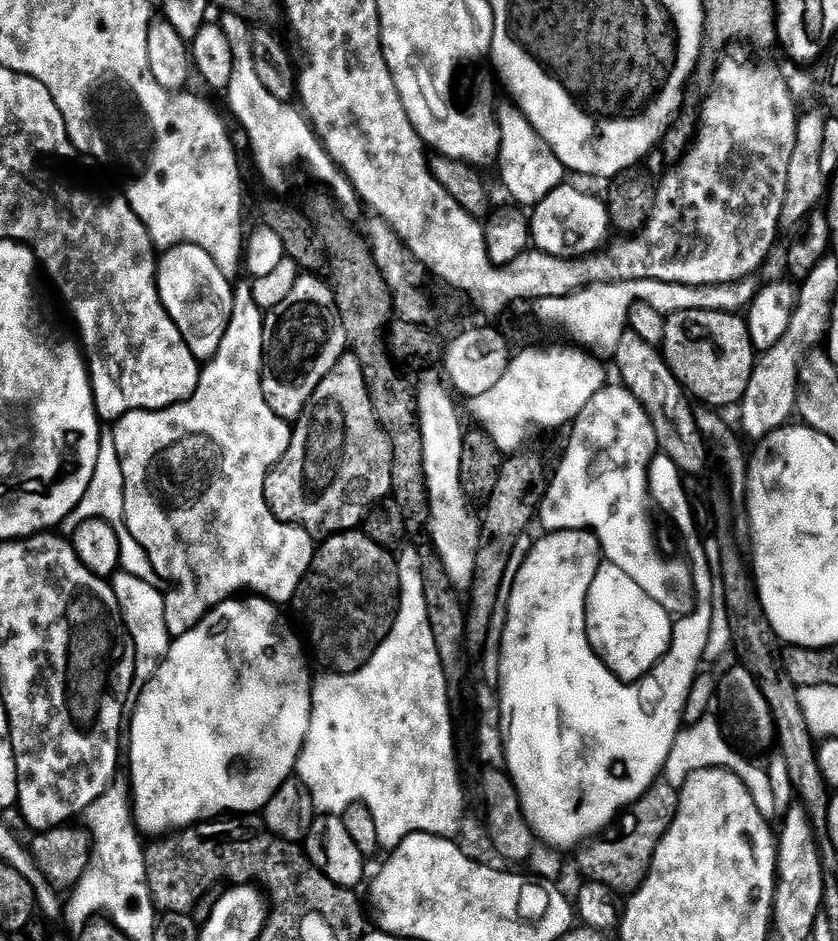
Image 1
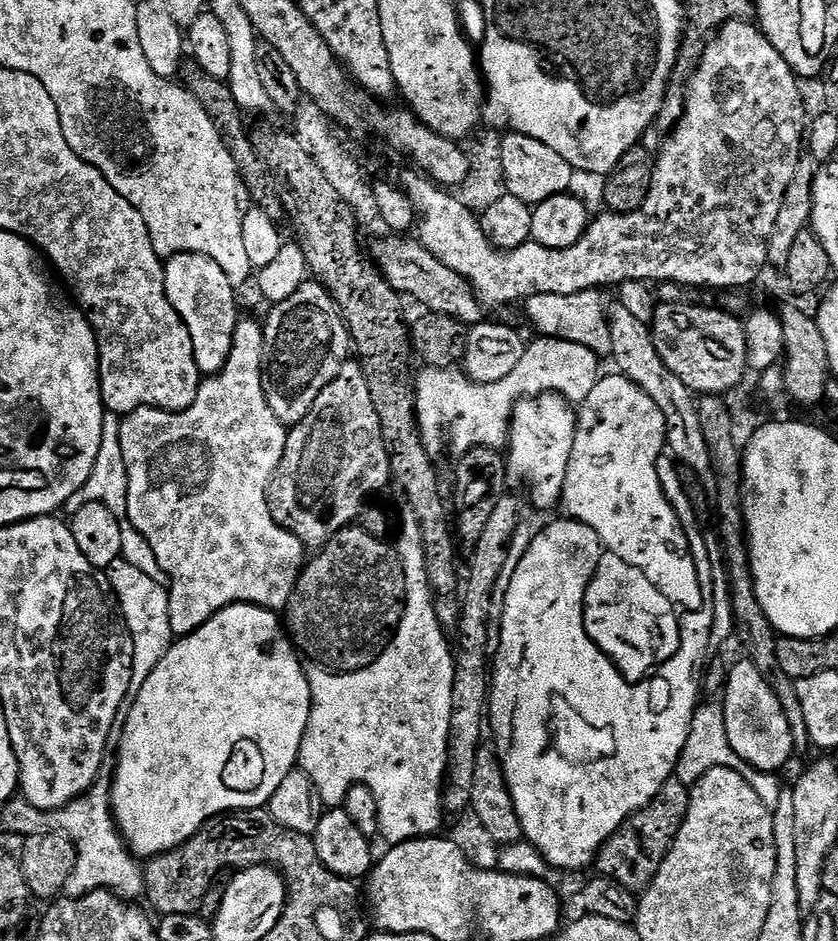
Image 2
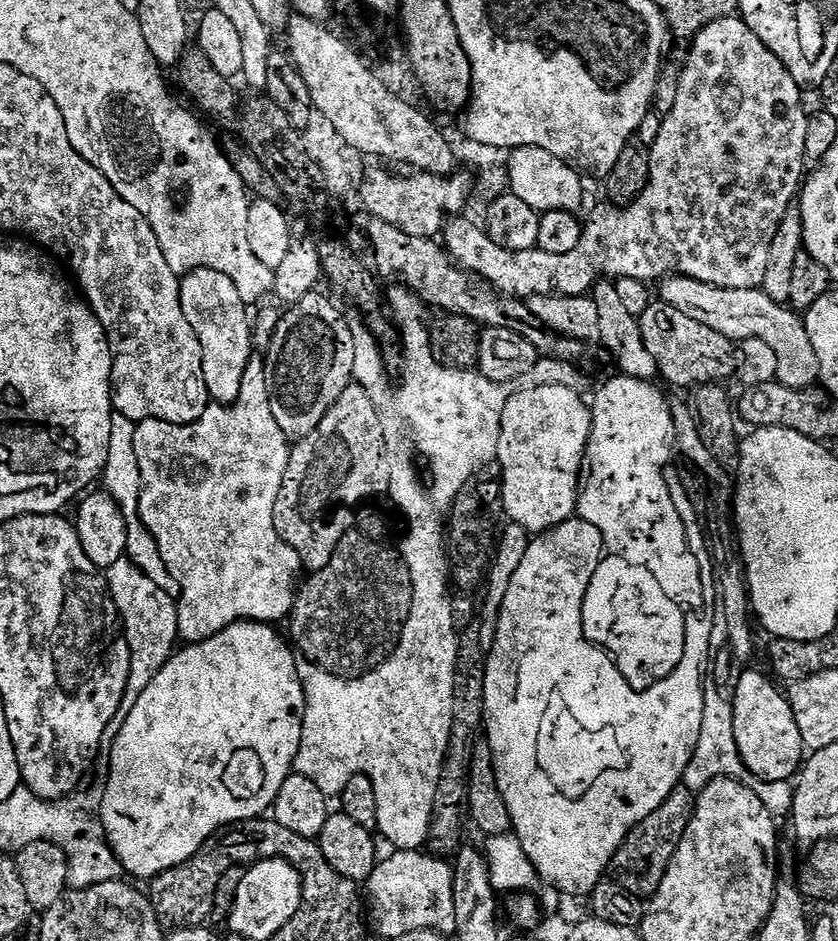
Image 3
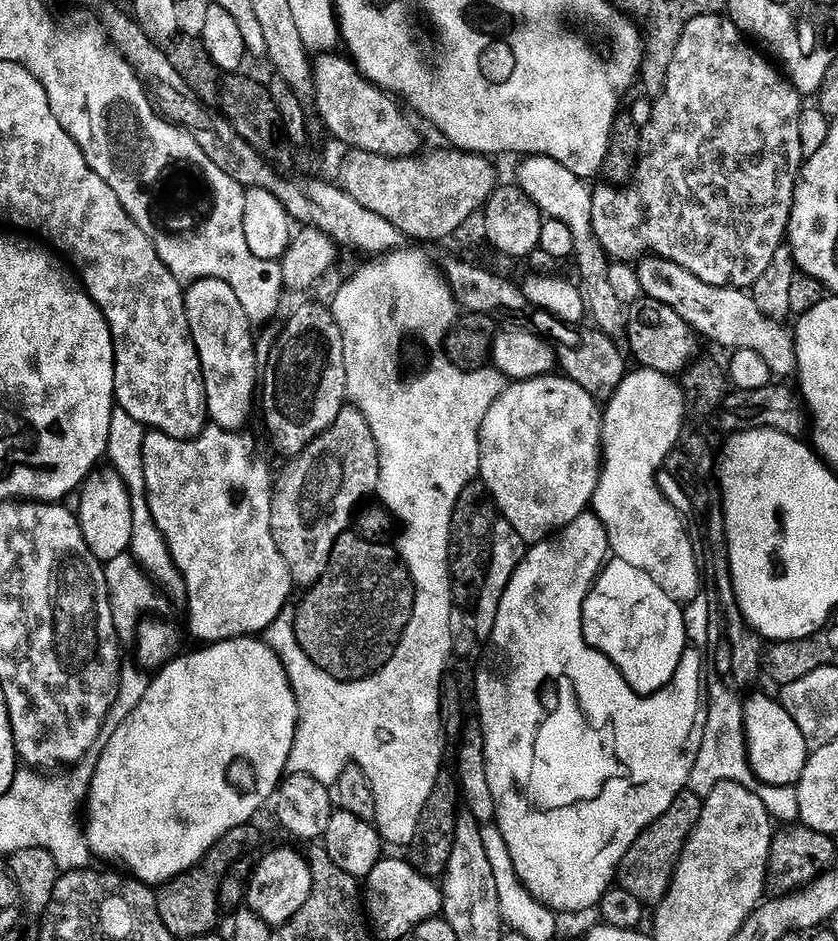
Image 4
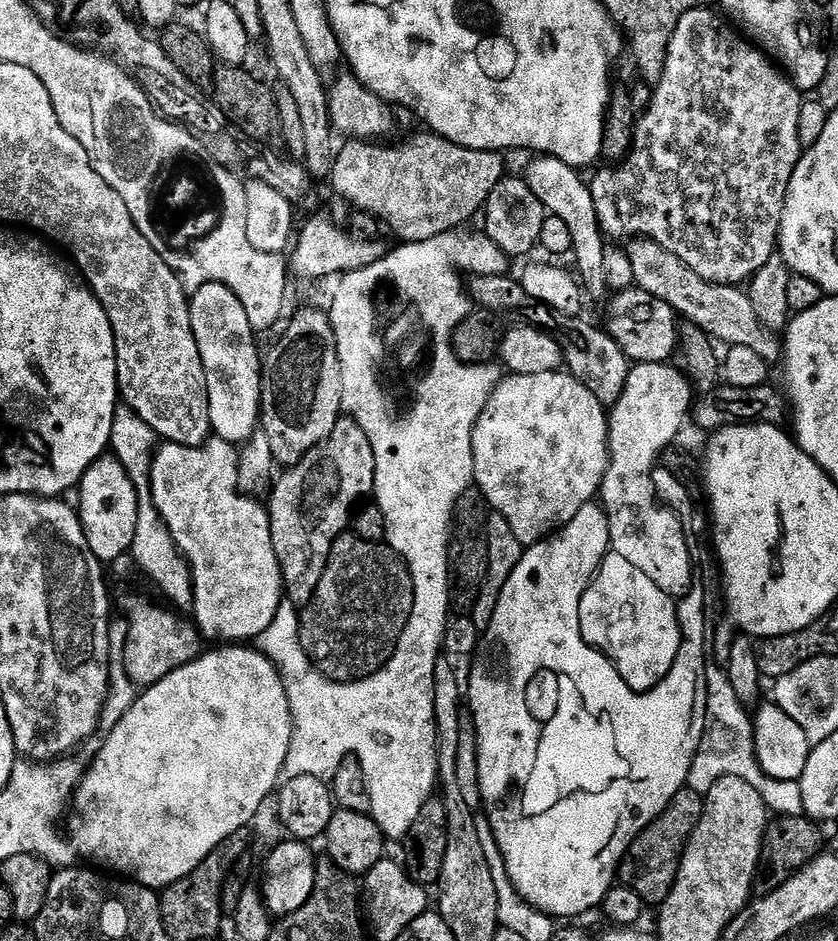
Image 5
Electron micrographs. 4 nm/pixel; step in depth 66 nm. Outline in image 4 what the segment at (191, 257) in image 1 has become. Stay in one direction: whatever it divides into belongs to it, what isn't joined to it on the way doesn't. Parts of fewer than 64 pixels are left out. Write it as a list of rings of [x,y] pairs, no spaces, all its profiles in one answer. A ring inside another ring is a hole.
[[[192,280],[184,292],[184,313],[198,350],[211,423],[229,430],[243,429],[252,402],[250,396],[258,388],[258,364],[256,368],[256,352],[252,349],[253,321],[242,310],[238,294],[221,280]]]

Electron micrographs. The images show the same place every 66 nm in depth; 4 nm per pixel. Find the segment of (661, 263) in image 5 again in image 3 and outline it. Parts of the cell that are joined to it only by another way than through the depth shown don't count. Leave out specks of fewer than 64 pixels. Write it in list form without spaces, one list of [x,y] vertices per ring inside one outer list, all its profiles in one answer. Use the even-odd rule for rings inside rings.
[[[670,274],[662,284],[662,292],[659,292],[659,299],[681,310],[688,318],[709,326],[715,333],[730,338],[733,343],[739,344],[746,339],[761,339],[776,354],[777,377],[792,378],[788,376],[812,376],[819,375],[820,367],[817,362],[817,355],[810,345],[809,335],[806,334],[803,319],[787,305],[774,302],[763,289],[757,288],[722,288],[713,284],[704,283],[698,279],[690,279],[689,276]]]

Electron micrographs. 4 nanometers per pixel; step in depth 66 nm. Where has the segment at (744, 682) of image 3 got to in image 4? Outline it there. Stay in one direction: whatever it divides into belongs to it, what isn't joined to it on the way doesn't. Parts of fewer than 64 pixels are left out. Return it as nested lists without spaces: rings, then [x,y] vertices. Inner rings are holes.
[[[754,694],[743,701],[743,722],[750,767],[759,783],[770,786],[794,786],[810,755],[808,743],[794,718],[779,699],[766,694]]]

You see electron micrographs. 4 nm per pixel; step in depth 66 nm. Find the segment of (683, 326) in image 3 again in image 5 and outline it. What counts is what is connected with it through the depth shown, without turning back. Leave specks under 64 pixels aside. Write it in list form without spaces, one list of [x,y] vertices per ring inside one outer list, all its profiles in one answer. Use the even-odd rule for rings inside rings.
[[[639,290],[621,291],[616,301],[612,304],[612,321],[606,324],[616,345],[624,352],[629,361],[636,364],[662,364],[671,361],[678,351],[680,329],[678,327],[678,315],[666,302],[654,298],[649,292]]]

